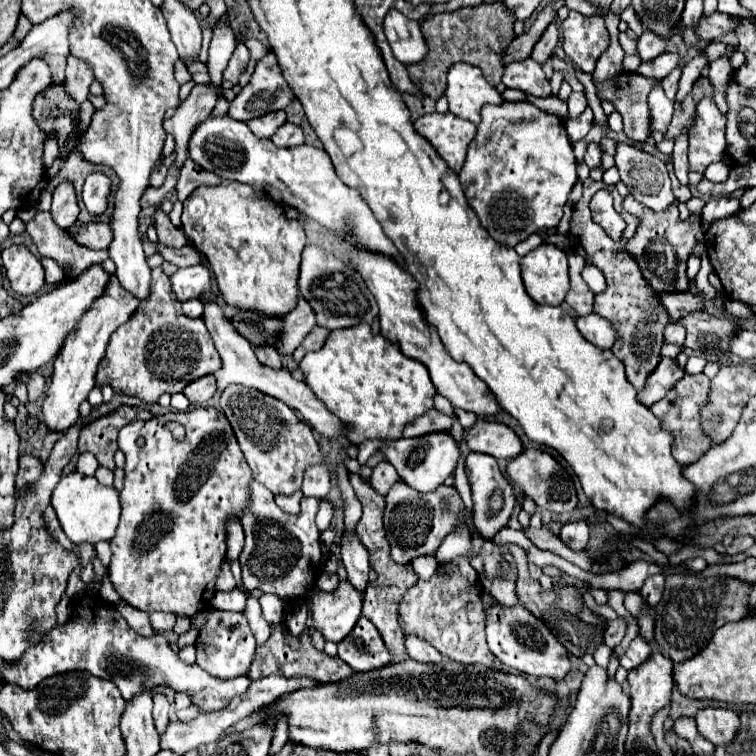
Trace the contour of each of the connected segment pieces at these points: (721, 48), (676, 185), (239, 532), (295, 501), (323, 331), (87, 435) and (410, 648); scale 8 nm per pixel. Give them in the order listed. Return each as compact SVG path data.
M711 42L711 44L707 44L703 50L705 50L709 62L715 62L715 60L719 60L719 58L729 58L729 56L737 50L737 46L725 44L725 42Z
M669 166L669 176L671 176L671 182L673 182L673 194L679 198L679 202L687 202L689 198L691 198L691 194L687 194L689 190L687 190L687 186L683 186L679 180L677 180L677 176L673 174L673 168Z
M231 520L231 524L227 524L227 562L235 562L239 560L241 552L243 552L243 528L237 520Z
M295 492L295 496L275 496L275 502L281 510L285 510L289 514L297 514L301 498L303 498L303 492Z
M315 326L315 328L307 334L307 338L299 344L299 348L295 348L295 352L293 352L295 362L299 362L303 354L307 354L307 352L311 352L311 350L319 350L319 348L323 346L323 342L327 340L327 336L329 336L327 328L323 328L323 326Z
M119 406L115 412L99 416L97 420L89 422L87 426L81 428L79 436L79 452L91 452L99 460L101 466L115 470L113 454L117 452L117 432L125 424L137 418L153 418L149 410L141 410L135 406Z
M407 636L405 638L405 646L407 652L413 660L417 662L425 662L425 664L441 664L447 662L447 656L443 656L437 648L431 648L431 644L419 640L417 636Z

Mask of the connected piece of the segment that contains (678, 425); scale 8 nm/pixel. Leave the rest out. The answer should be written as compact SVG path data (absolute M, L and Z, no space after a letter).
M701 372L701 374L685 374L669 392L665 398L655 402L649 410L661 420L663 428L671 432L673 436L673 456L675 460L685 466L695 462L703 452L711 448L711 436L703 432L701 426L701 408L707 406L711 394L711 380Z

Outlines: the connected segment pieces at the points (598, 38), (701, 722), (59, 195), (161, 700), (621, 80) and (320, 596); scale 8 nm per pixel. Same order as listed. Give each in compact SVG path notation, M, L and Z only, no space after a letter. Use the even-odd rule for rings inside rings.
M569 12L561 24L563 50L569 60L583 72L593 72L599 54L609 44L609 34L601 16L583 16Z
M701 708L695 716L697 730L701 736L711 740L715 746L723 746L733 740L739 728L739 716L725 708Z
M63 182L63 184L59 184L59 188L55 188L53 204L51 204L51 216L59 228L69 228L77 220L79 204L75 198L73 184Z
M155 694L153 702L155 702L155 708L153 708L155 726L157 726L159 734L163 734L169 724L169 700L165 698L165 694Z
M621 72L619 78L607 80L599 86L601 100L611 100L615 110L623 116L625 134L637 142L643 142L649 132L649 106L647 94L653 86L659 86L659 78L647 78L641 74Z
M341 580L335 592L315 590L305 600L311 610L313 628L331 642L341 642L351 632L361 616L361 602L361 592L355 592L347 580Z

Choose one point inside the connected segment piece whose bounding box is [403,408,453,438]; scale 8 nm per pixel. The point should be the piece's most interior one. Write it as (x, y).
(433, 421)

